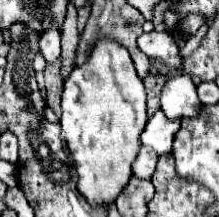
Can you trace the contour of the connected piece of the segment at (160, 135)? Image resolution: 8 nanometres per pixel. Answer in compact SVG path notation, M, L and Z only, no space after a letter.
M159 110L149 118L149 122L141 134L141 142L145 146L151 146L159 156L167 154L171 150L173 136L177 134L179 124L181 124L181 120L167 120L165 114Z

